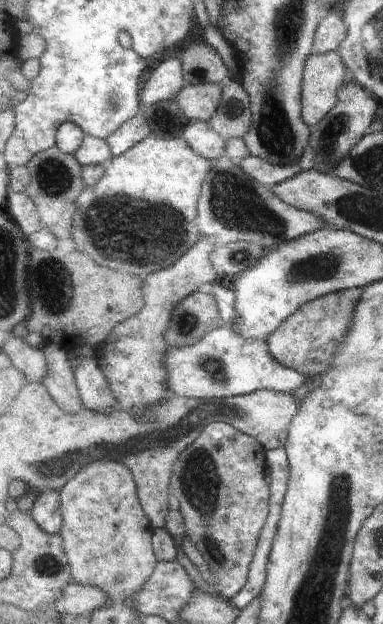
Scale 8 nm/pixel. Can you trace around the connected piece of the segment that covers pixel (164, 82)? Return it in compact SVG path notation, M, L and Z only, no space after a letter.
M181 56L170 58L161 63L156 72L152 73L142 97L147 106L162 100L172 101L172 98L181 93L185 86L184 64Z

